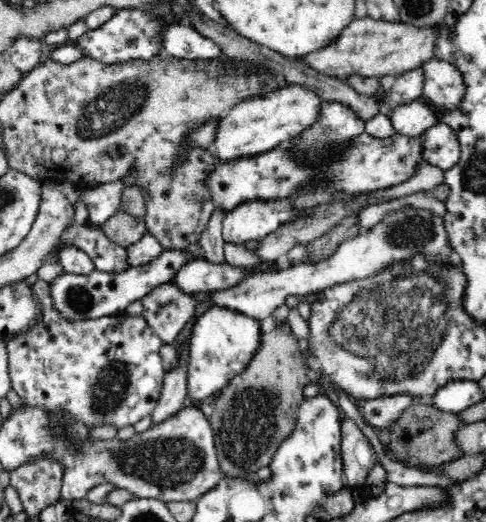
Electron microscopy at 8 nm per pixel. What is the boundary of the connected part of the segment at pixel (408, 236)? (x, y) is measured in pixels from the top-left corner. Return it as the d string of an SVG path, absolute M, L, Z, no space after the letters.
M405 208L387 214L371 230L367 230L366 234L343 241L338 249L323 262L296 264L276 273L254 274L226 290L200 291L200 293L182 291L182 294L192 298L196 305L202 302L209 303L210 307L222 306L222 308L238 310L248 317L262 320L270 316L276 307L284 305L284 299L288 295L318 293L318 291L322 291L334 283L344 283L350 279L362 279L362 277L368 277L368 275L384 269L386 265L390 265L394 261L408 261L410 255L420 253L420 251L429 261L439 261L443 265L448 265L450 261L453 265L461 263L460 256L452 249L448 238L446 238L443 218L432 215L424 209Z

